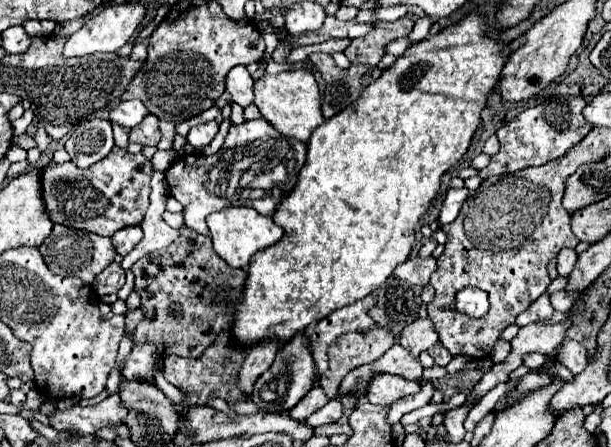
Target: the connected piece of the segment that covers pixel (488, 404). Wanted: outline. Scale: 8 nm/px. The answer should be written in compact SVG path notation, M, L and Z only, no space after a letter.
M501 383L501 385L497 385L495 389L491 389L491 391L469 411L469 415L467 415L467 419L465 419L465 431L473 431L475 425L497 405L497 401L499 401L507 391L509 391L509 385L507 385L507 383Z

